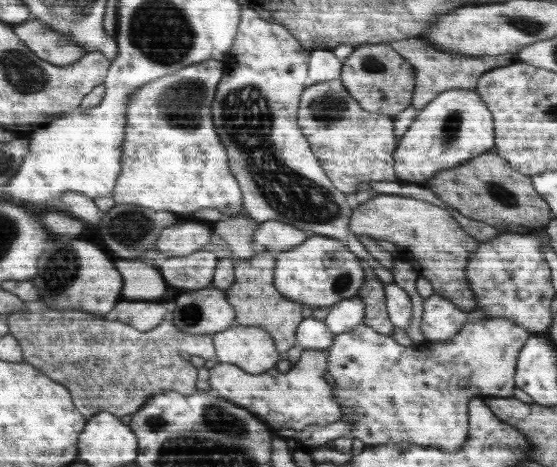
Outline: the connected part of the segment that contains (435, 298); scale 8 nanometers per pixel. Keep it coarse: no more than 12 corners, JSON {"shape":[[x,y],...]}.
{"shape":[[436,294],[424,300],[427,343],[448,342],[466,323],[486,320],[466,314]]}

